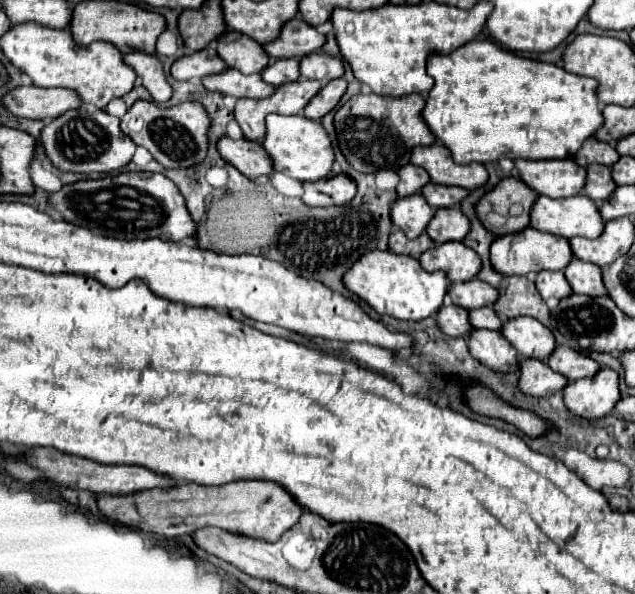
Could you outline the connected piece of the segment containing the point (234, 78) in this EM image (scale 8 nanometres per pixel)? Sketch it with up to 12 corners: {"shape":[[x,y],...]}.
{"shape":[[235,69],[227,75],[203,79],[209,91],[237,99],[263,99],[275,87],[259,75],[243,75]]}

